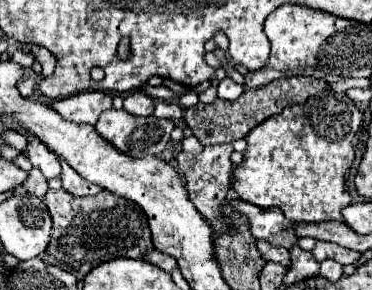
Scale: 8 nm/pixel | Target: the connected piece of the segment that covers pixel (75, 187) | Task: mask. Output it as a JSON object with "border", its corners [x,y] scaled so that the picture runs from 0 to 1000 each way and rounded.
{"border":[[[161,548],[167,572],[167,648],[191,672],[212,672],[212,679],[228,679],[228,672],[261,672],[272,659],[266,638],[250,638],[239,624],[228,624],[207,590],[196,590],[185,569],[180,569],[172,548]]]}

